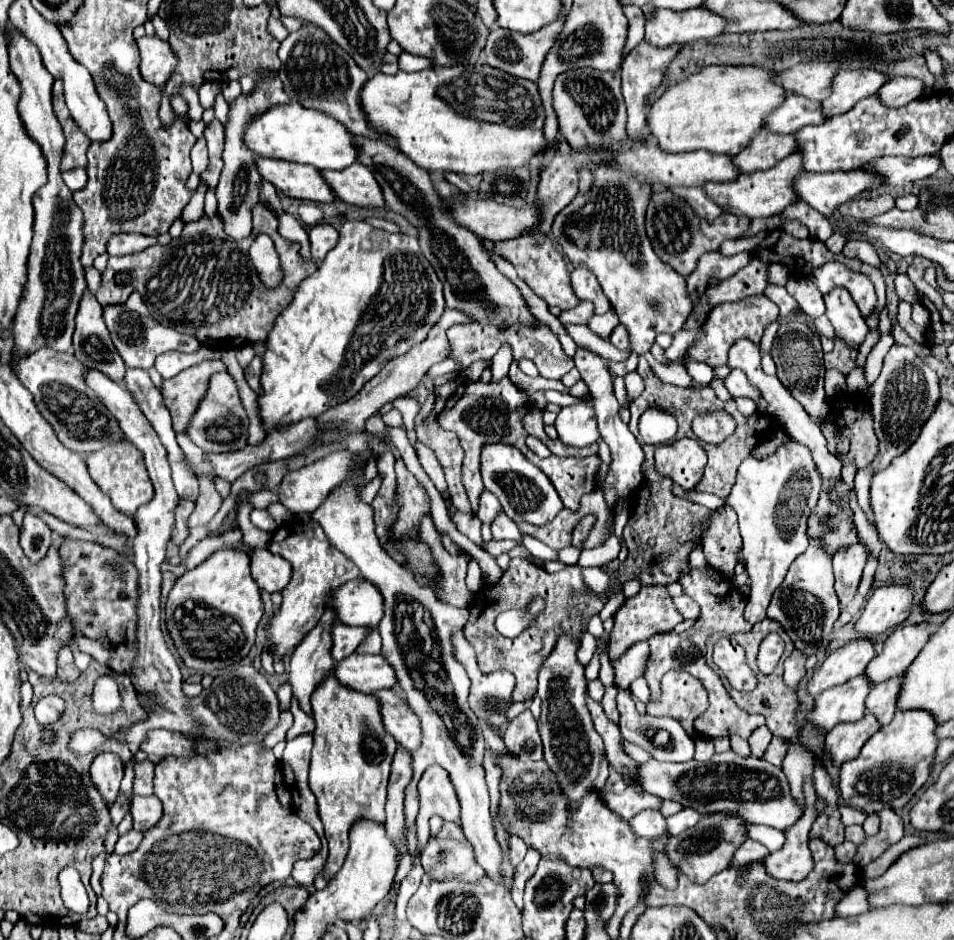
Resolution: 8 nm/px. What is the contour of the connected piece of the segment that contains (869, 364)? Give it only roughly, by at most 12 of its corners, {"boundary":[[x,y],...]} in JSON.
{"boundary":[[887,305],[879,313],[881,339],[867,356],[869,385],[879,376],[885,355],[894,344],[889,334]]}

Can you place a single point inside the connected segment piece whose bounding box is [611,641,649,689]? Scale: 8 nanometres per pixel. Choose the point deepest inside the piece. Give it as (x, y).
(632, 665)

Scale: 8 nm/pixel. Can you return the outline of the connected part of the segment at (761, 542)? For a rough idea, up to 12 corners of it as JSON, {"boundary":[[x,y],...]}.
{"boundary":[[809,447],[747,457],[725,499],[739,515],[763,621],[807,549],[821,493]]}

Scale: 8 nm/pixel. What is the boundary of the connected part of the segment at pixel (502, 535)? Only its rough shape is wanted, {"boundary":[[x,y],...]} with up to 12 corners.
{"boundary":[[499,511],[491,523],[493,539],[511,539],[523,545],[517,525]]}

